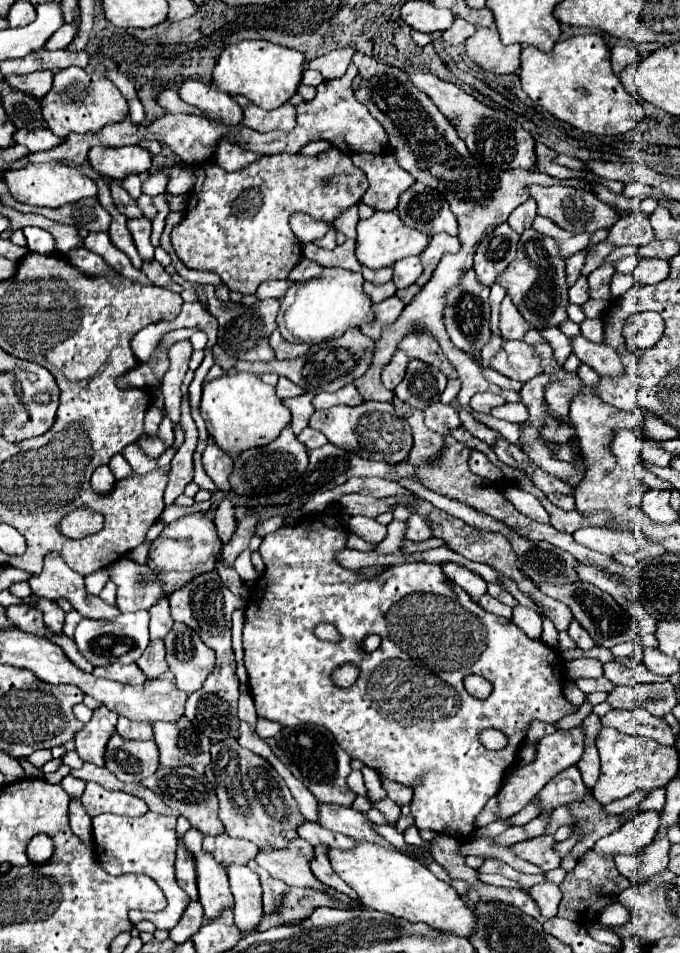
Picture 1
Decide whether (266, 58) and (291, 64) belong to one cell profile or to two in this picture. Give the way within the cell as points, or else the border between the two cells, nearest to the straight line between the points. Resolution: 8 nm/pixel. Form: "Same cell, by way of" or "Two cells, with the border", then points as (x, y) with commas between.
Same cell, by way of (279, 66)

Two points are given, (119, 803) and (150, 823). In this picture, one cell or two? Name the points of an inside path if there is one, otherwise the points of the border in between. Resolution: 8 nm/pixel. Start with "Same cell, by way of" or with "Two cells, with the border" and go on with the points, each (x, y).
Two cells, with the border (93, 818), (96, 817), (96, 815), (105, 812), (115, 813), (121, 816), (139, 817), (145, 815), (149, 810)

